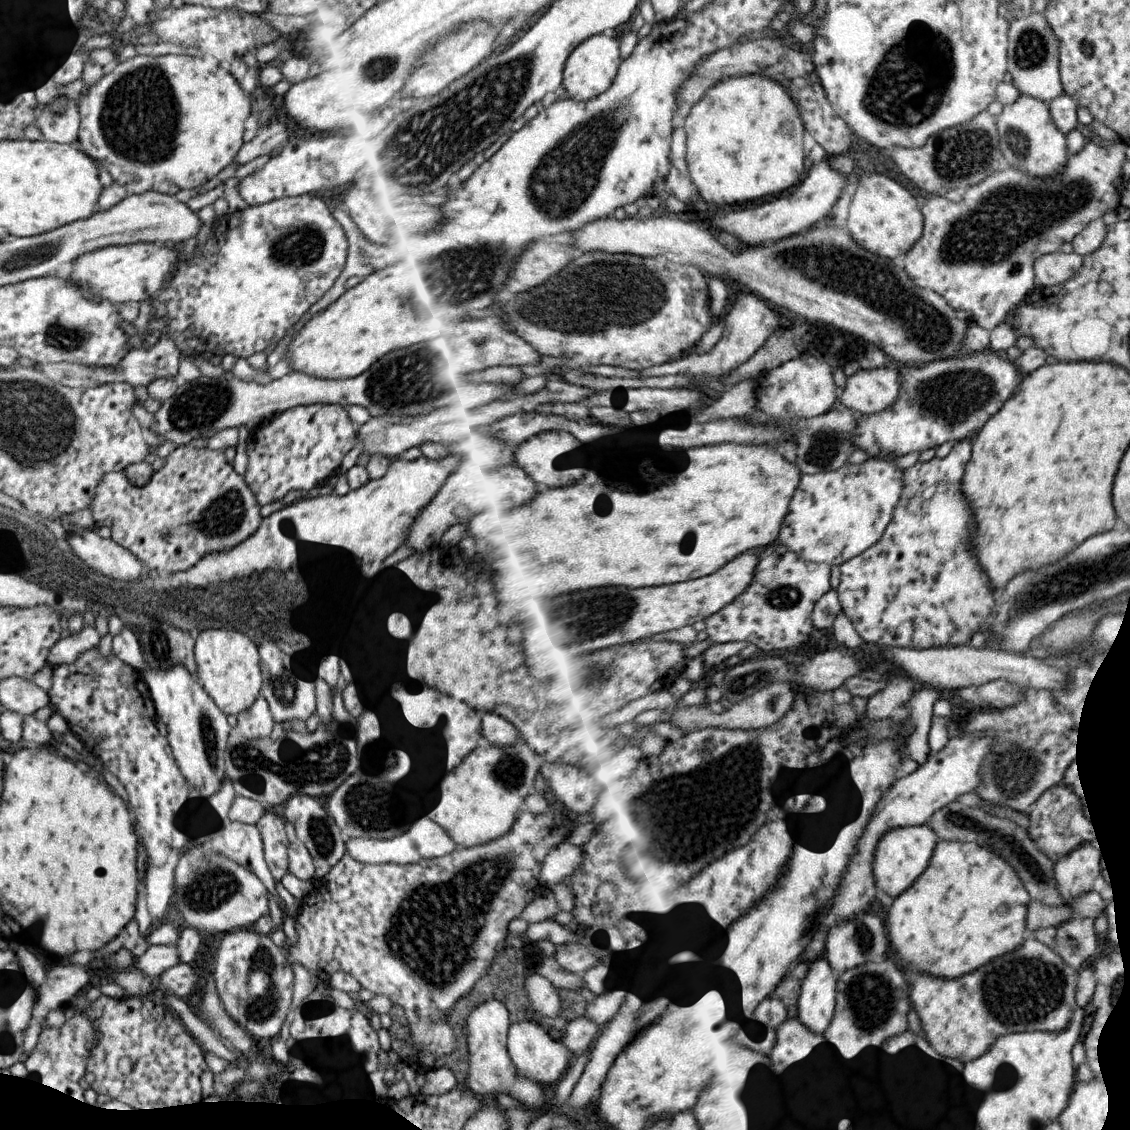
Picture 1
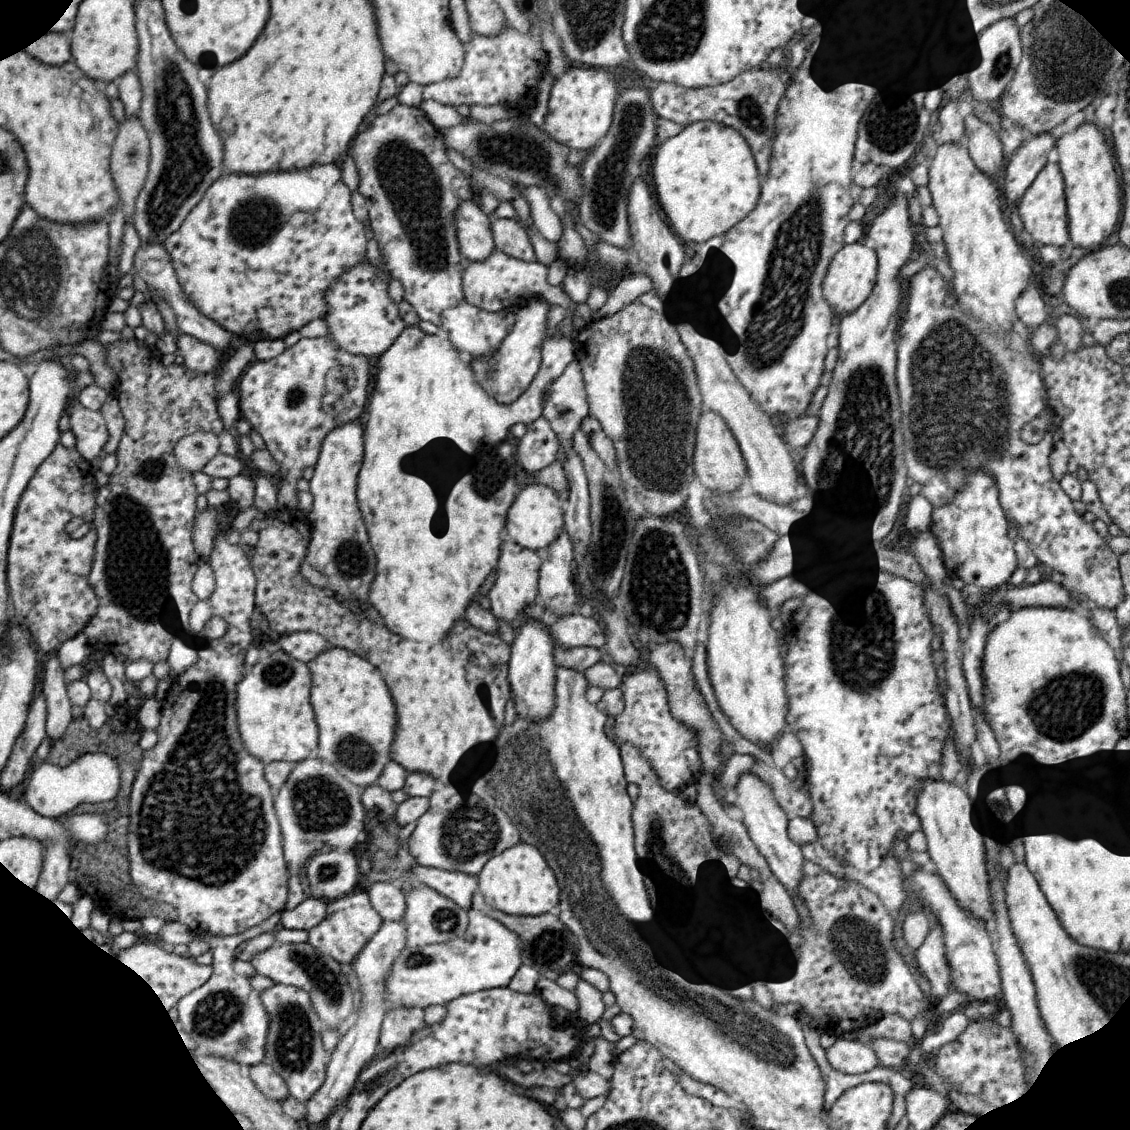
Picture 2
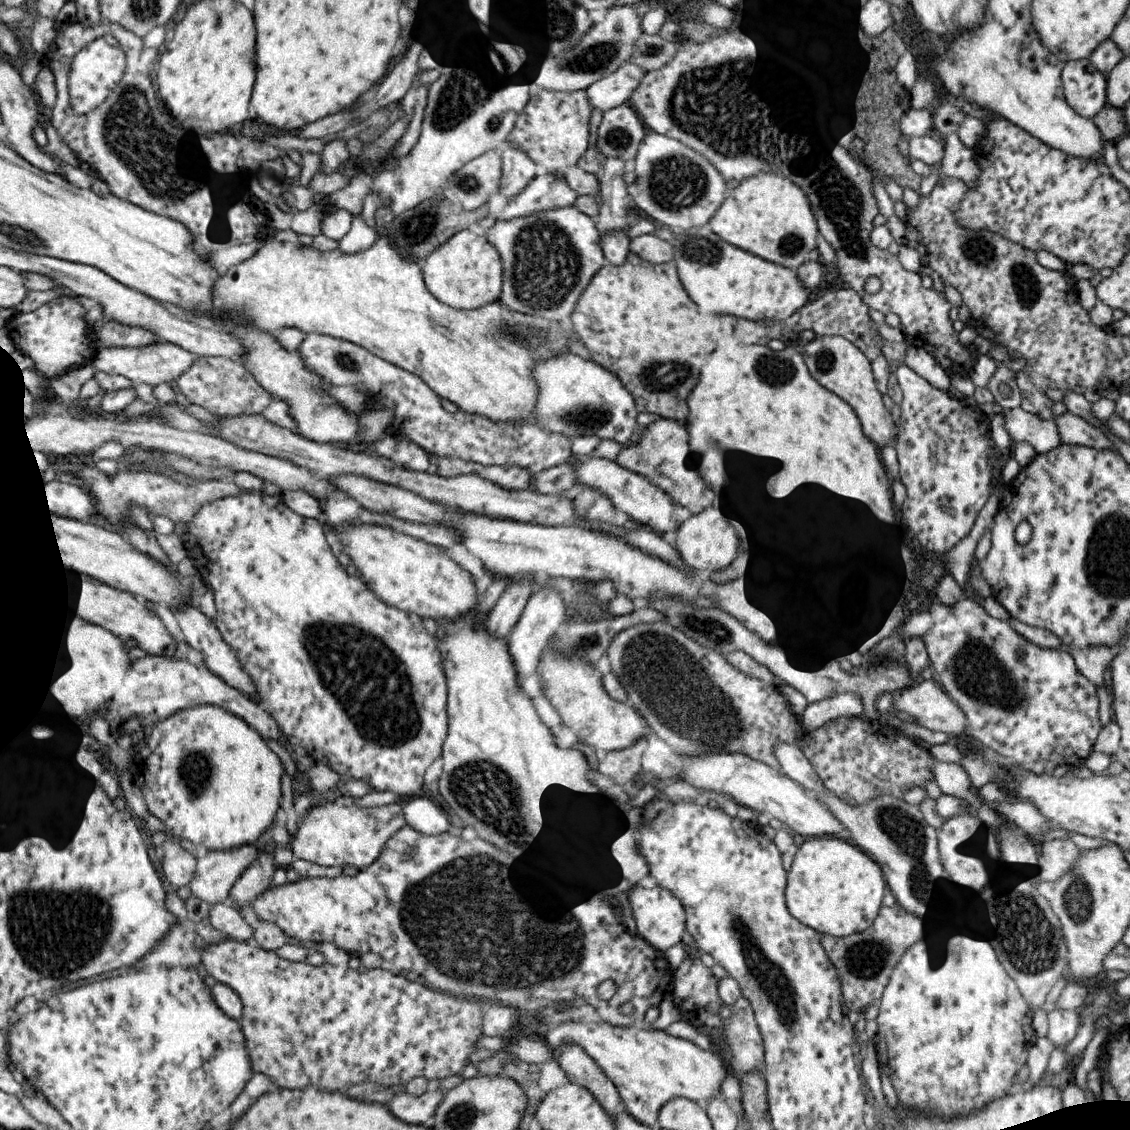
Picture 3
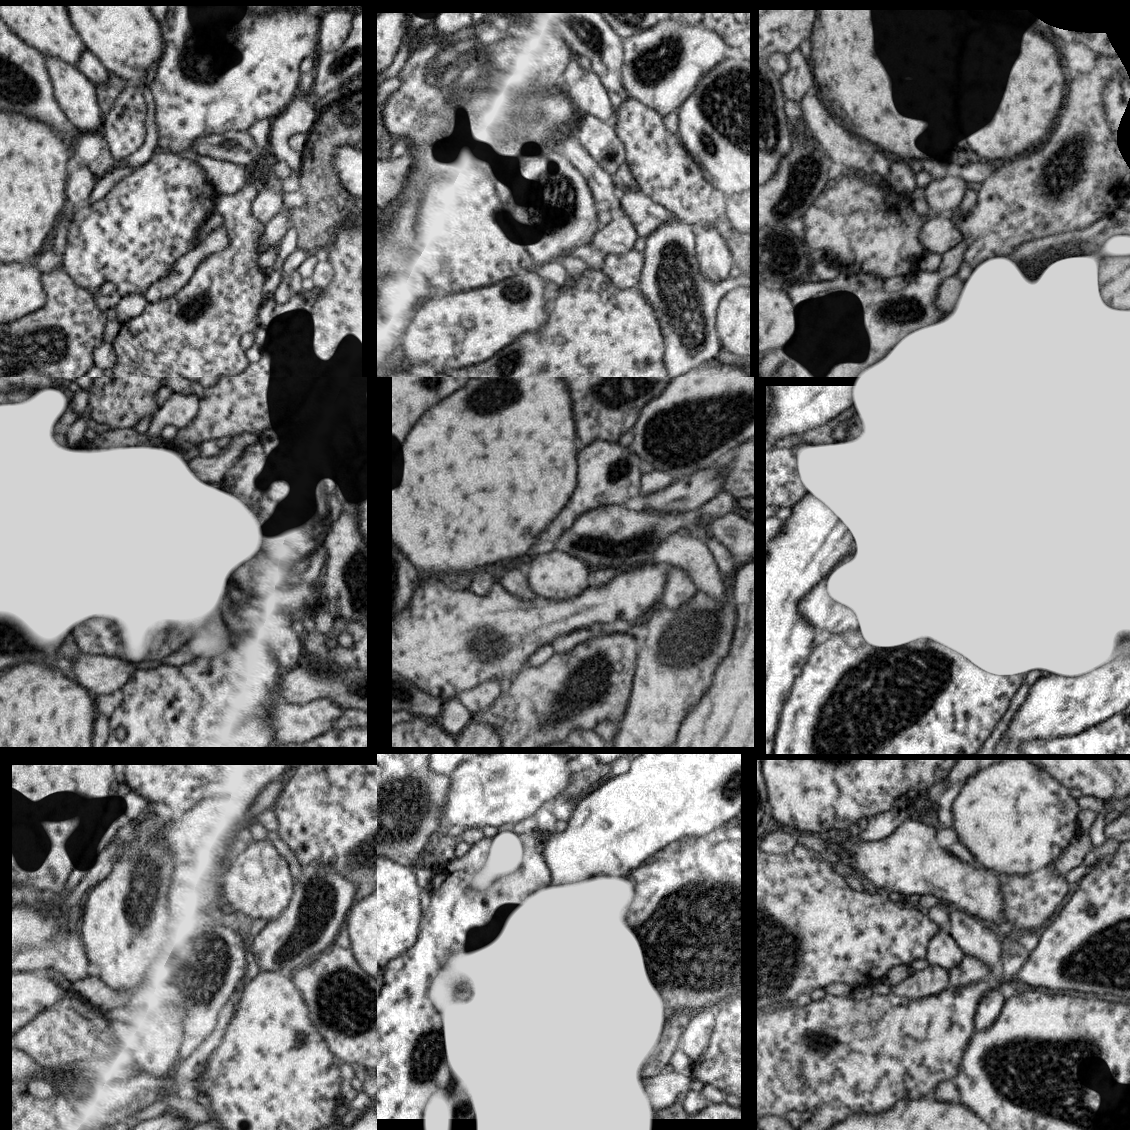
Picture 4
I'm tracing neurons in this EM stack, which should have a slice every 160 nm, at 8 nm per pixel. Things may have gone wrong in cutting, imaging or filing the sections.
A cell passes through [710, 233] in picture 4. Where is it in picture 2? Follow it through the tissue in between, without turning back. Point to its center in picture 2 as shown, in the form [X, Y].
[353, 1053]

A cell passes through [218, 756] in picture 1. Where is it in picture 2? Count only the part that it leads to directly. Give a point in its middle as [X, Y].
[488, 955]

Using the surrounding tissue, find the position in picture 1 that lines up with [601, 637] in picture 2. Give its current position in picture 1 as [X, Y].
[395, 449]

